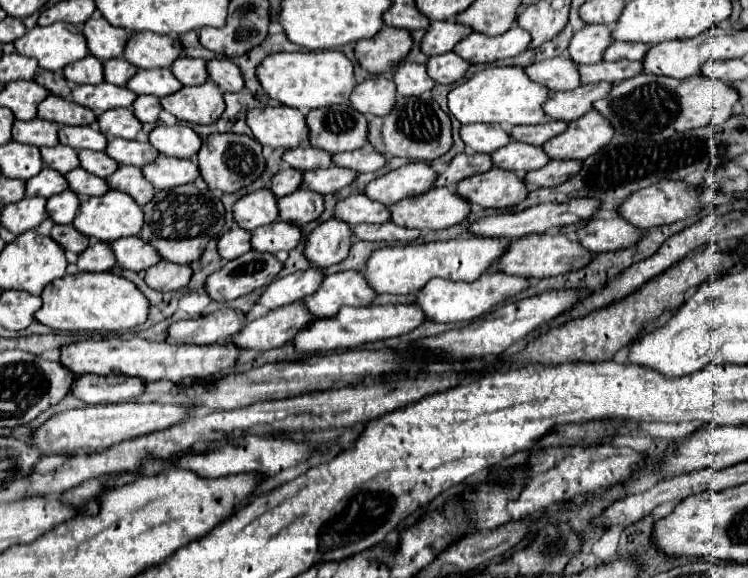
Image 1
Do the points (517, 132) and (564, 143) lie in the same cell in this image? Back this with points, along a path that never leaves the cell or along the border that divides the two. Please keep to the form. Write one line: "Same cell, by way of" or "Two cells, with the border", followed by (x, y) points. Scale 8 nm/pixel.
Two cells, with the border (543, 147), (544, 143), (550, 142), (553, 138), (555, 138), (555, 136), (559, 136), (559, 134), (562, 134), (565, 130), (567, 130), (568, 123)

